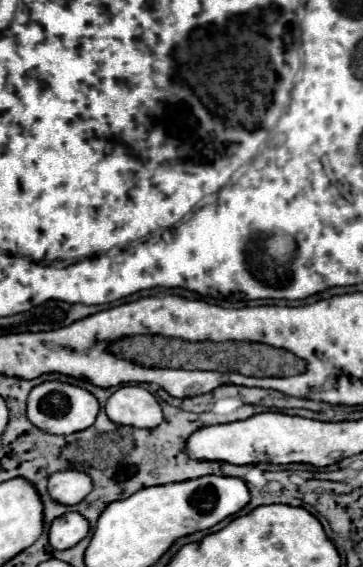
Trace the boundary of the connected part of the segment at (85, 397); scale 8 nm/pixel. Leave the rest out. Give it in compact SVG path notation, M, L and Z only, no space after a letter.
M56 380L34 386L26 402L26 416L30 418L30 422L38 430L48 434L74 434L74 432L86 430L94 424L98 410L100 410L98 400L88 390L72 386L72 384L56 382Z

